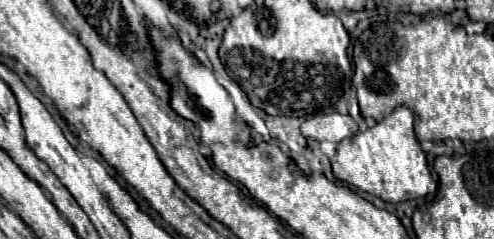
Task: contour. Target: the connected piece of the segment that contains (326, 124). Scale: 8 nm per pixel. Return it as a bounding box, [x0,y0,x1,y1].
[301,112,359,142]

